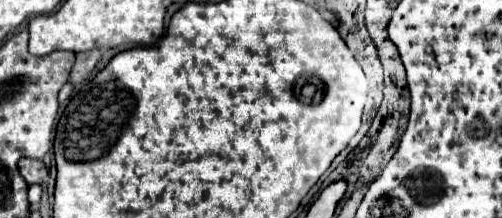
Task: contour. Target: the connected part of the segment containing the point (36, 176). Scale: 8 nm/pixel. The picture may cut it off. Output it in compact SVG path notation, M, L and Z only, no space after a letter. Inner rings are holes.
M22 159L18 163L18 169L20 169L20 175L26 179L28 185L42 183L44 177L48 175L48 169L46 169L44 161L38 161L38 159Z

